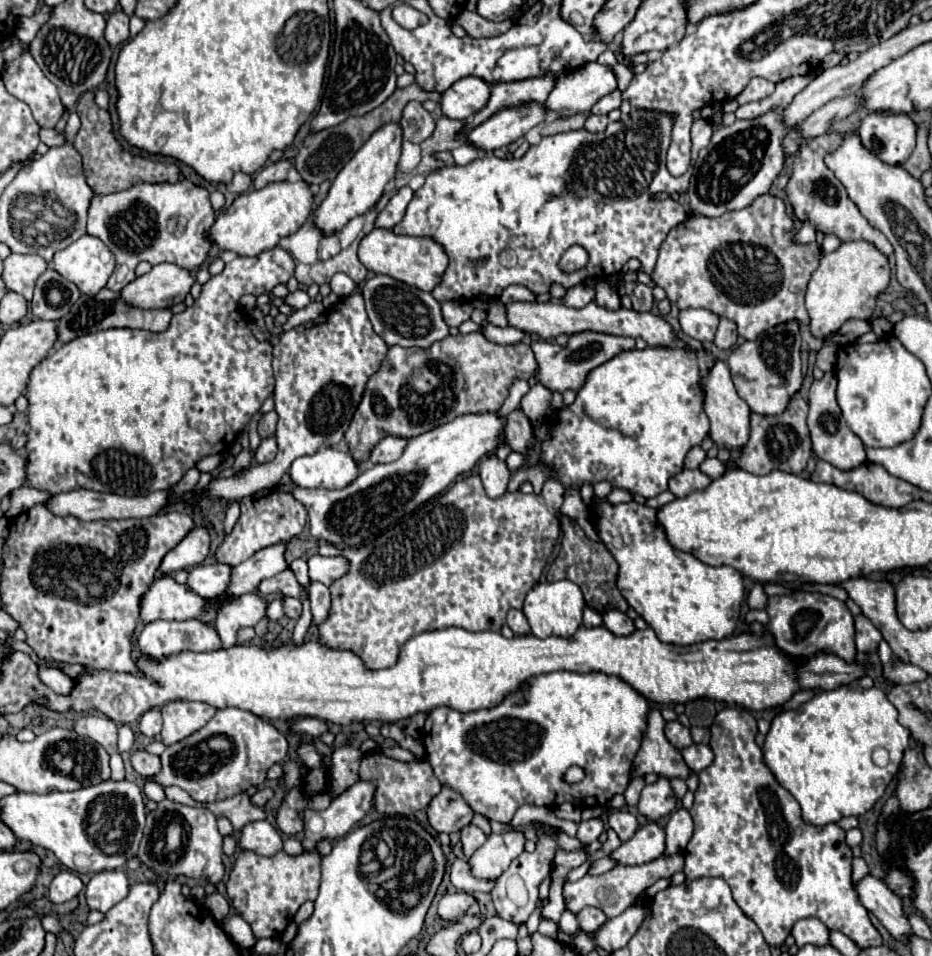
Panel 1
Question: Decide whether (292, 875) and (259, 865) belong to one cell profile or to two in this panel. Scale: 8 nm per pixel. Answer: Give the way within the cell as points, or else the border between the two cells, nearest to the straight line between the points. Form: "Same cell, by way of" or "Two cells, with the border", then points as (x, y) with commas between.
Same cell, by way of (290, 885), (275, 878)

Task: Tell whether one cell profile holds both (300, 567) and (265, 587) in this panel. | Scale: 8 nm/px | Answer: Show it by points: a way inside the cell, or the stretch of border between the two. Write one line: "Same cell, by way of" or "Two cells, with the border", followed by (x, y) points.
Two cells, with the border (290, 567), (295, 572), (297, 579), (301, 581), (301, 583), (305, 585), (305, 587), (308, 589)

